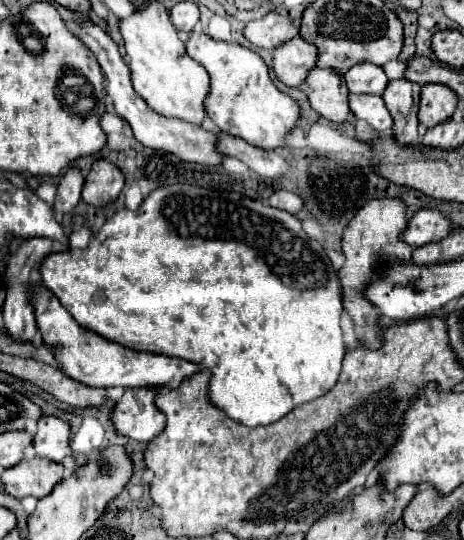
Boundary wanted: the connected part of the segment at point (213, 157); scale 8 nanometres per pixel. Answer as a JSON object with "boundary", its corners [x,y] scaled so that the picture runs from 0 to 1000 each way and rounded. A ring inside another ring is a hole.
{"boundary":[[[179,39],[170,43],[170,61],[166,69],[188,80],[188,87],[205,98],[209,117],[218,120],[218,131],[231,146],[226,169],[239,180],[248,206],[282,231],[287,250],[295,261],[304,261],[313,272],[325,276],[351,276],[364,280],[373,287],[381,287],[394,298],[412,298],[412,302],[438,302],[438,306],[468,306],[481,298],[481,287],[472,287],[463,280],[463,257],[468,250],[459,243],[446,243],[438,235],[425,231],[403,231],[403,224],[377,224],[377,217],[343,217],[330,202],[317,202],[317,194],[308,194],[308,180],[300,180],[300,172],[291,172],[291,165],[282,165],[282,143],[278,143],[278,124],[265,113],[265,106],[256,102],[256,91],[248,83],[248,76],[200,39]]]}

